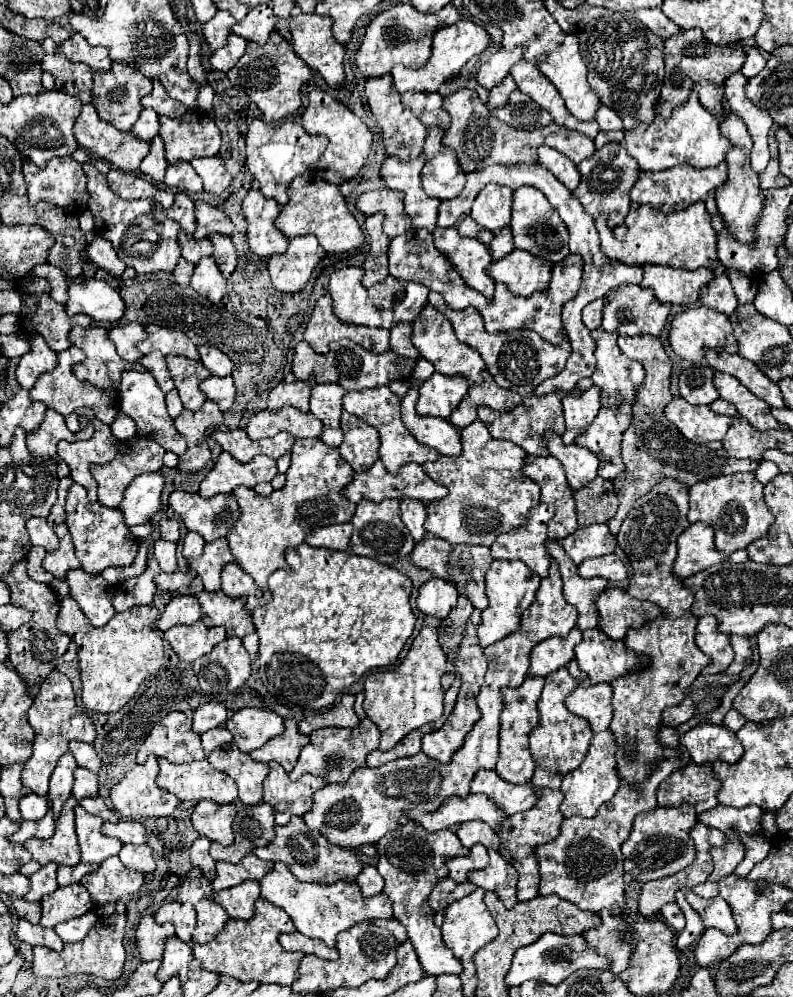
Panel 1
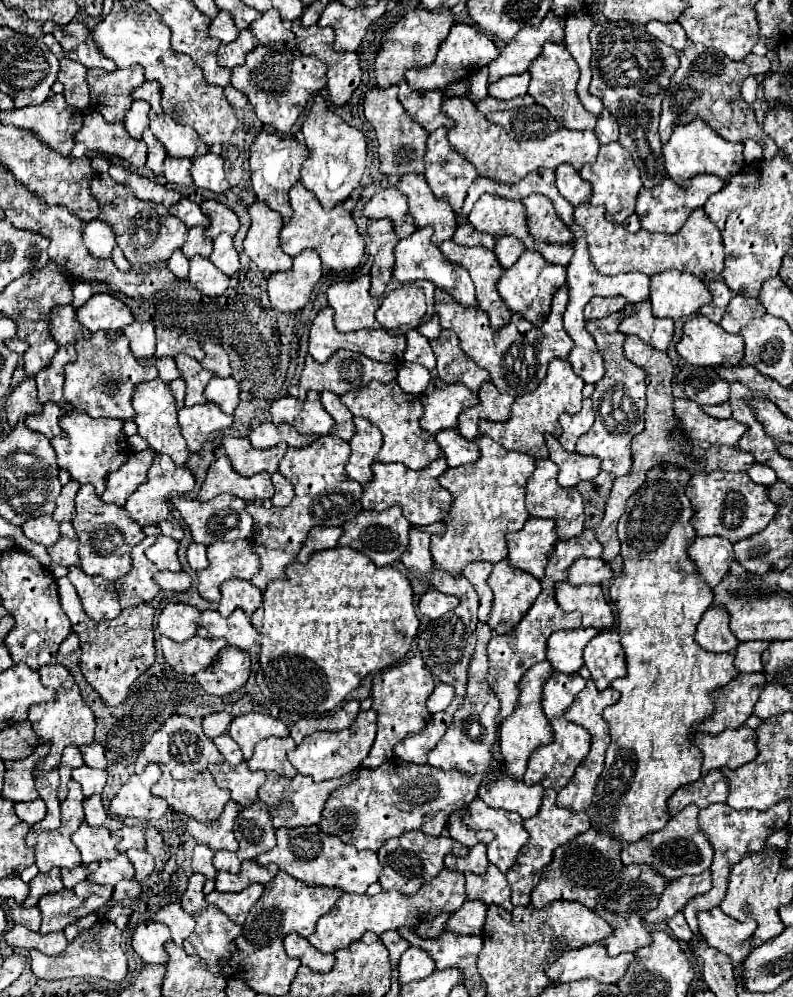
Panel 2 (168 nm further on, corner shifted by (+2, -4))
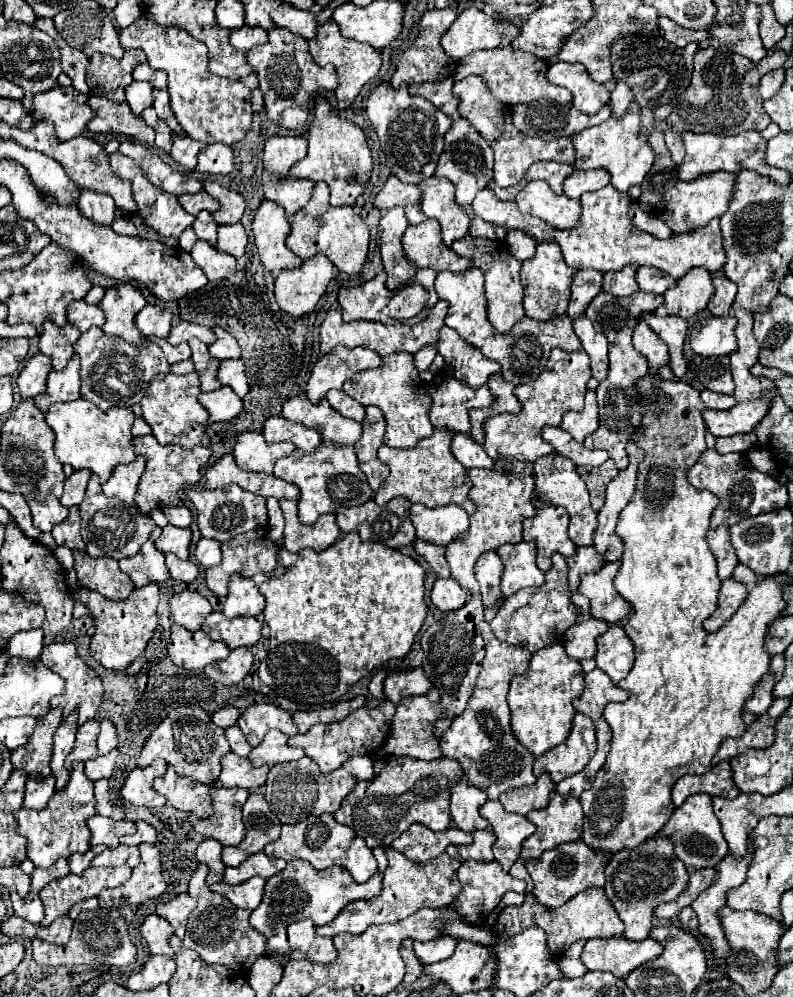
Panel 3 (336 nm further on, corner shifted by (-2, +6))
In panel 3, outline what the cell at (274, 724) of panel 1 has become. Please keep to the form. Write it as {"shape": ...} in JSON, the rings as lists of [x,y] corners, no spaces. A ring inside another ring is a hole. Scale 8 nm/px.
{"shape":[[[270,703],[250,705],[248,709],[244,709],[238,719],[238,727],[242,729],[246,741],[252,747],[256,747],[264,739],[266,731],[270,731],[270,729],[278,729],[290,737],[298,733],[296,725],[292,723],[290,713],[276,705],[270,705]]]}

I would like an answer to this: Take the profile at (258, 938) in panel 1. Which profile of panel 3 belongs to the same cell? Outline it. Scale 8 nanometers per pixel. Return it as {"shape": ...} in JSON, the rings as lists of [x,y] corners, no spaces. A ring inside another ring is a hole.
{"shape":[[[300,859],[288,861],[284,871],[276,873],[274,877],[270,877],[266,881],[262,903],[252,911],[250,925],[268,939],[264,955],[284,963],[286,957],[292,953],[288,939],[286,939],[286,927],[292,921],[300,921],[300,919],[308,917],[318,927],[326,925],[342,911],[342,907],[346,903],[356,901],[356,899],[370,899],[380,893],[380,887],[382,887],[382,873],[376,873],[374,877],[370,877],[366,883],[360,885],[360,883],[352,881],[352,875],[346,869],[332,867],[332,869],[326,869],[324,873],[320,873],[308,861],[300,861]]]}

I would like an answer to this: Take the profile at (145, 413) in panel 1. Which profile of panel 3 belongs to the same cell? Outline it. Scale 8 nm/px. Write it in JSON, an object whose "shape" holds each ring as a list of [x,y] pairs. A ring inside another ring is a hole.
{"shape":[[[196,373],[156,375],[150,381],[140,405],[144,411],[144,419],[152,427],[152,435],[158,439],[160,445],[178,445],[186,451],[198,445],[208,445],[210,439],[204,433],[208,425],[208,411],[198,403],[198,395],[200,395],[200,381]]]}

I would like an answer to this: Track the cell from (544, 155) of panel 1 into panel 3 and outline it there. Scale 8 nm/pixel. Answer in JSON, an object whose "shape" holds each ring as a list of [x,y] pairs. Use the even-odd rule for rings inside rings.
{"shape":[[[592,169],[592,171],[574,171],[566,181],[564,181],[564,195],[578,199],[582,193],[588,191],[598,191],[602,187],[606,187],[608,181],[608,173],[604,173],[604,169]]]}

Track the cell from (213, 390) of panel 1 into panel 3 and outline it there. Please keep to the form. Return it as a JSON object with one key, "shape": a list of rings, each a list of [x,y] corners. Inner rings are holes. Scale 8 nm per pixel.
{"shape":[[[242,359],[220,361],[220,369],[218,369],[216,377],[222,385],[232,387],[238,397],[244,397],[248,393],[248,381],[246,381],[246,375],[244,375]]]}

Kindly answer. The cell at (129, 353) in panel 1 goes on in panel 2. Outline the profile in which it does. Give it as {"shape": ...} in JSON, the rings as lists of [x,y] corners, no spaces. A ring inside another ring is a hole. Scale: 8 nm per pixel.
{"shape":[[[134,321],[132,325],[124,327],[124,335],[130,339],[130,349],[134,357],[150,357],[156,351],[156,335],[154,335],[154,325],[148,323],[138,323]]]}

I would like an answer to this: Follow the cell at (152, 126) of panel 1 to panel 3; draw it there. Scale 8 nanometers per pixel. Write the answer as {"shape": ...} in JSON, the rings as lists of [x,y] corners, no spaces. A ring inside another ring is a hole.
{"shape":[[[132,81],[132,85],[128,85],[126,103],[130,105],[130,109],[136,117],[140,117],[146,107],[152,107],[152,101],[154,101],[152,99],[152,85],[140,83],[140,81]]]}

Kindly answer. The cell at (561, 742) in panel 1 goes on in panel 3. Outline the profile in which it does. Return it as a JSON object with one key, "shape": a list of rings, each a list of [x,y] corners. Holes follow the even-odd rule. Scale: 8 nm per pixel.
{"shape":[[[576,713],[572,719],[572,731],[568,739],[546,751],[542,757],[536,757],[534,761],[534,775],[548,773],[554,783],[578,773],[586,767],[590,757],[596,753],[596,733],[594,723],[582,715]]]}

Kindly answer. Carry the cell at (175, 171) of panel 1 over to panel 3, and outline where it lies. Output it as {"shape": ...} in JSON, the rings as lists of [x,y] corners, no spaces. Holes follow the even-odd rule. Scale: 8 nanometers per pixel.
{"shape":[[[174,135],[174,147],[172,147],[170,155],[172,155],[172,159],[174,159],[176,163],[180,163],[184,169],[194,171],[200,149],[204,149],[204,143],[194,141],[194,139],[190,139],[190,137],[176,137],[176,135]]]}

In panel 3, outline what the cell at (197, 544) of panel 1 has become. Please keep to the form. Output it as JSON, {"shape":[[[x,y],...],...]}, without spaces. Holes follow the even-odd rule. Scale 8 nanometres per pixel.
{"shape":[[[200,539],[196,543],[196,549],[194,549],[194,557],[196,561],[202,565],[202,567],[214,567],[220,563],[220,543],[212,541],[212,539]]]}

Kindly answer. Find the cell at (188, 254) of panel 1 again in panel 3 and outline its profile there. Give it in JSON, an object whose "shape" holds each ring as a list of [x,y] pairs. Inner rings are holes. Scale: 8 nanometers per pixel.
{"shape":[[[200,211],[200,213],[196,215],[196,221],[194,221],[192,227],[194,227],[198,239],[208,241],[210,245],[216,245],[216,229],[218,229],[218,225],[216,225],[216,221],[212,219],[212,213]]]}

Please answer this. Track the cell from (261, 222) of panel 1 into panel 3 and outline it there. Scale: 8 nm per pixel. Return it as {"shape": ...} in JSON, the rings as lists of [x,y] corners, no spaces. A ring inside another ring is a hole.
{"shape":[[[264,199],[254,215],[252,233],[260,261],[274,277],[280,271],[296,269],[302,263],[302,259],[294,255],[284,243],[288,231],[290,231],[290,223],[286,219],[284,209],[280,209],[278,203]]]}

